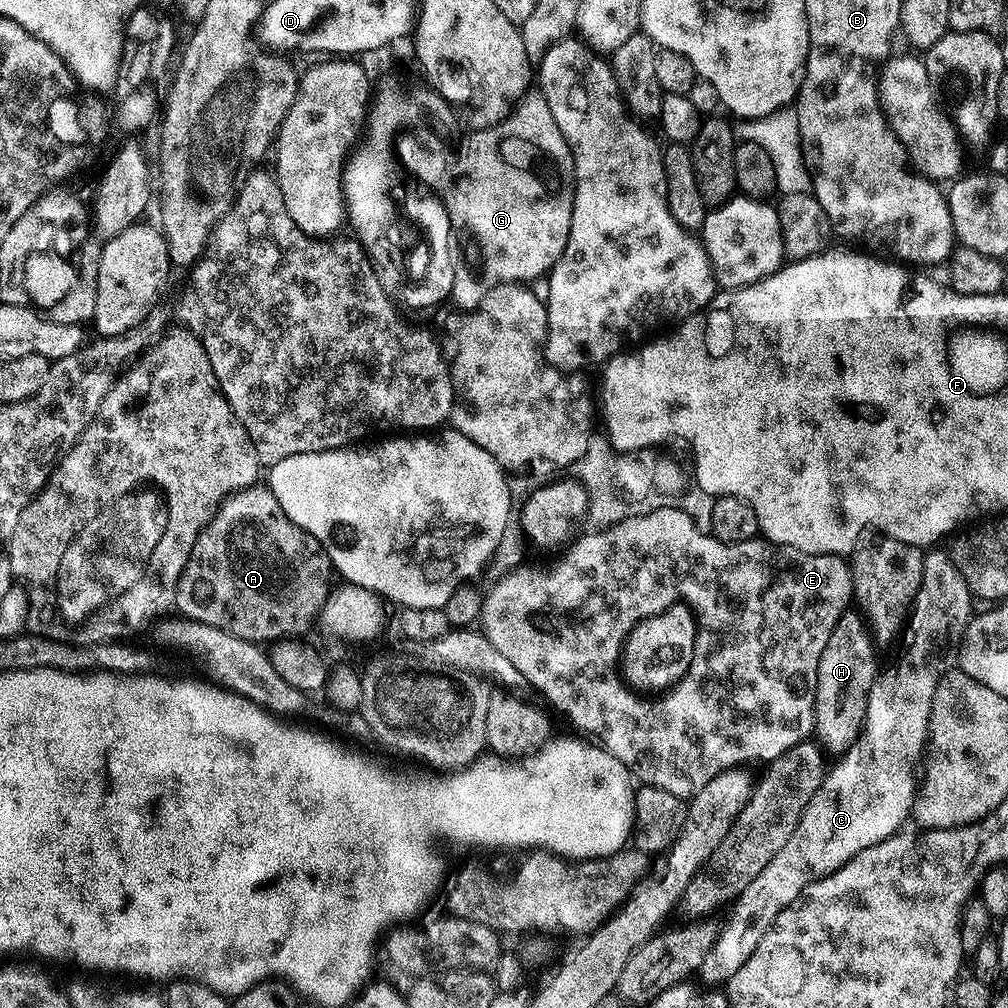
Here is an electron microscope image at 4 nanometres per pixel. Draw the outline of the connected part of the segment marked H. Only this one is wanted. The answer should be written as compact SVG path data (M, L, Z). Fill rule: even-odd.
M844 612L830 634L830 642L826 642L826 650L822 650L822 658L818 658L814 736L825 753L843 754L860 736L868 699L878 680L876 651L874 637L861 613Z

